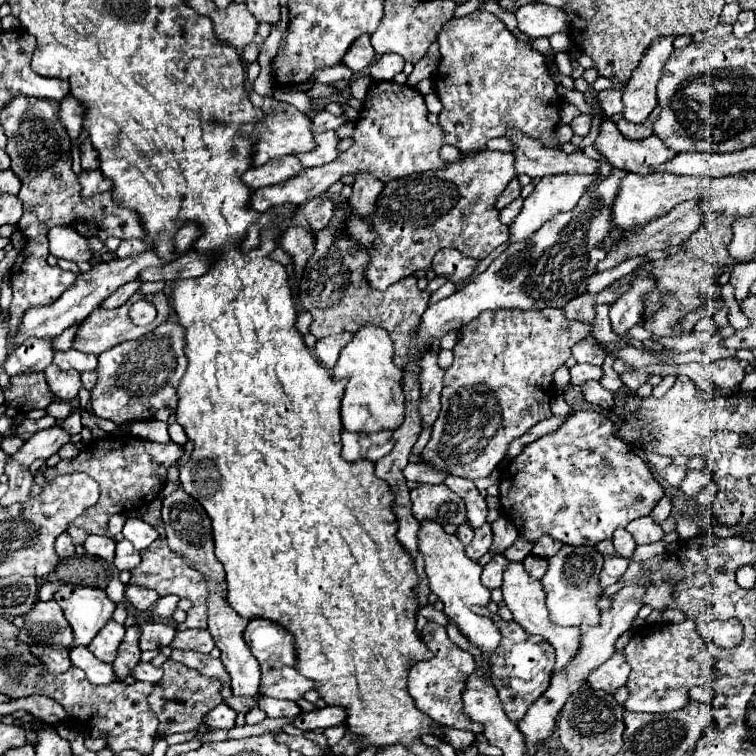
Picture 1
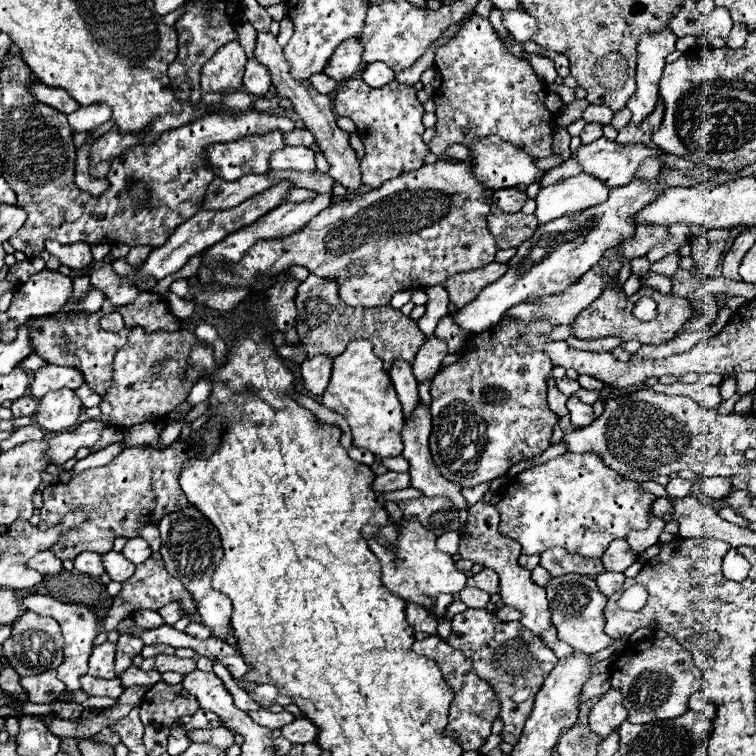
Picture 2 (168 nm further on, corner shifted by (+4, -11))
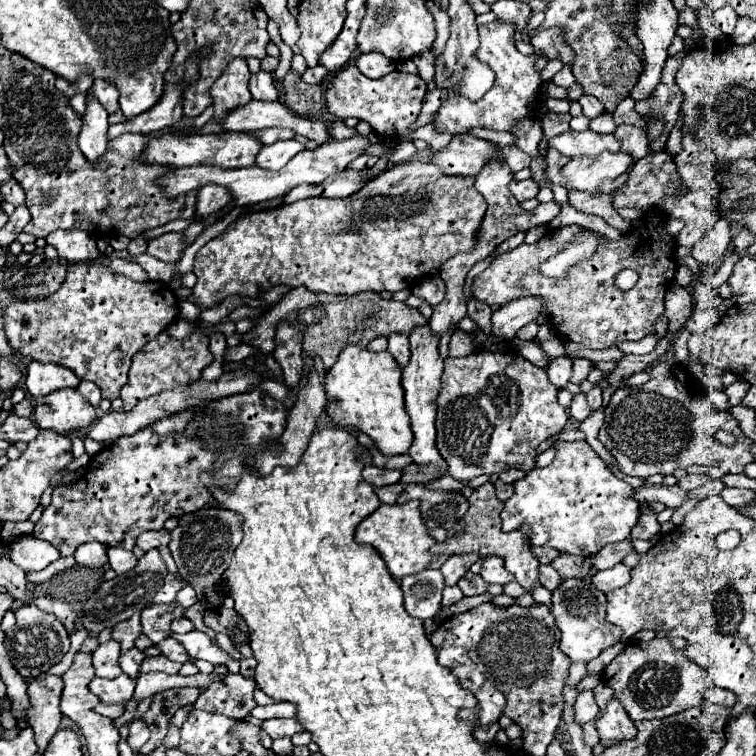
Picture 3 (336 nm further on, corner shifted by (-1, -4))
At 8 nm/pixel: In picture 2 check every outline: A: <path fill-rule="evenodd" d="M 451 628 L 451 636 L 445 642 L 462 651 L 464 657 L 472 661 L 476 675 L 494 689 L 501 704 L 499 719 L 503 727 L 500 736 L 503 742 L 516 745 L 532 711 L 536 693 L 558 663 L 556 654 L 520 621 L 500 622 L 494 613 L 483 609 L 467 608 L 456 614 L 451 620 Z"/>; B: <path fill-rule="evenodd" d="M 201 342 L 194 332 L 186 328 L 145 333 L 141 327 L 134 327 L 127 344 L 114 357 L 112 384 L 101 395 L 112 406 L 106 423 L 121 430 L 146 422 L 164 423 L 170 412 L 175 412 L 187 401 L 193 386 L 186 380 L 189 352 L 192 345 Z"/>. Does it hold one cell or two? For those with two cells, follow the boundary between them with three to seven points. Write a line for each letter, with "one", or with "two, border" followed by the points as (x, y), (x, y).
A: one
B: one

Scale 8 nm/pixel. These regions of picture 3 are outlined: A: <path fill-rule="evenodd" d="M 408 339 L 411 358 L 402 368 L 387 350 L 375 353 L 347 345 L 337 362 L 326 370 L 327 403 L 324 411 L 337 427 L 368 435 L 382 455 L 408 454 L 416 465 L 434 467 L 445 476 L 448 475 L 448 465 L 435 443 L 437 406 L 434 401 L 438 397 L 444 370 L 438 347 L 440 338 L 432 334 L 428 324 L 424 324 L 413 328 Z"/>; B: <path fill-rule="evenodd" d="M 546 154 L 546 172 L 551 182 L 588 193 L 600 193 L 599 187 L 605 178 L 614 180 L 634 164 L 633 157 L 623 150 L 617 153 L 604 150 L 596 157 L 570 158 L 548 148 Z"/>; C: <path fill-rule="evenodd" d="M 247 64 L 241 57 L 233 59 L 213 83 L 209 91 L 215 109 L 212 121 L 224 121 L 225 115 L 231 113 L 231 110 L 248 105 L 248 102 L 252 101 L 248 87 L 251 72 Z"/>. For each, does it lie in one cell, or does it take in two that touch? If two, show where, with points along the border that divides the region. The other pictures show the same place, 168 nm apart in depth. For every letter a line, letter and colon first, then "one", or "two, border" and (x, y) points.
A: two, border (402, 368), (403, 407), (409, 417), (413, 436), (407, 450), (408, 453)
B: two, border (570, 158), (561, 170), (564, 182), (568, 187)
C: one

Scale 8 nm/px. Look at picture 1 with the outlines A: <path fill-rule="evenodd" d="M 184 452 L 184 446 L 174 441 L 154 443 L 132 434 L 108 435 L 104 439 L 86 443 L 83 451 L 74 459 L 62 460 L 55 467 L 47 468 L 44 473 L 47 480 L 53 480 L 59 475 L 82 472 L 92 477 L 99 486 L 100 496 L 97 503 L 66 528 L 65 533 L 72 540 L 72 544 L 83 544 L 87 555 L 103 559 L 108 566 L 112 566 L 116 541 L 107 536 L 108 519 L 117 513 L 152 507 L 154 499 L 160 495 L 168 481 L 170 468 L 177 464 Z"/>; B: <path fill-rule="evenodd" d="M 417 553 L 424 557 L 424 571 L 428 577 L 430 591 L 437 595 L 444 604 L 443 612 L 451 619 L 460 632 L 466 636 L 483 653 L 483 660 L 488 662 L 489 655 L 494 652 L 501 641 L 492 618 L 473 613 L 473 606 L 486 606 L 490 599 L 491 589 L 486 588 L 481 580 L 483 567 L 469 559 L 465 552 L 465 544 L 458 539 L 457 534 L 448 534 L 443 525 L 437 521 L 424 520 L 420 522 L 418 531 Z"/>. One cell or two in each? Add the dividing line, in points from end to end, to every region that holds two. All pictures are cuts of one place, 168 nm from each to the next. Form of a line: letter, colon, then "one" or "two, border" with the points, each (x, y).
A: two, border (106, 536), (90, 535), (83, 544)
B: one

